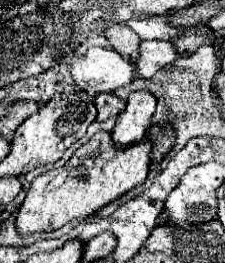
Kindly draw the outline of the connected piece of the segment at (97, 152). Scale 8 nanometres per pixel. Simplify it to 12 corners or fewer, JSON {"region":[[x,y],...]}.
{"region":[[96,132],[34,178],[20,234],[86,218],[144,184],[152,140]]}

